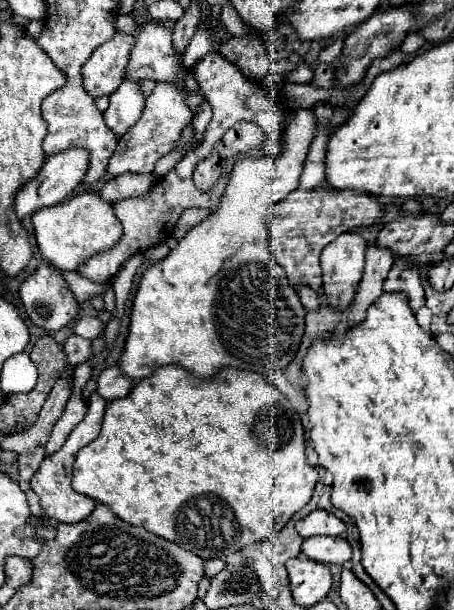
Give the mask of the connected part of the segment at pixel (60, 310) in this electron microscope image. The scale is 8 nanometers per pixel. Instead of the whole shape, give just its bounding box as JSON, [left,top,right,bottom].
[19,263,79,331]

